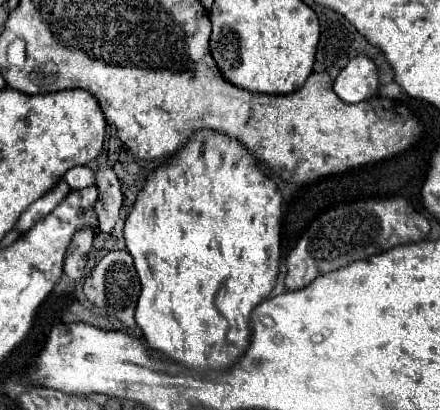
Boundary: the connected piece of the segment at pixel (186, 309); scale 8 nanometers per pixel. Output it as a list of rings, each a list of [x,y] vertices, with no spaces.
[[[201,131],[197,133],[187,147],[173,157],[167,165],[161,165],[155,173],[147,177],[147,183],[143,191],[137,195],[137,201],[131,207],[131,213],[125,221],[125,243],[127,251],[135,259],[135,269],[141,279],[141,295],[137,301],[137,311],[135,311],[135,321],[139,329],[143,331],[147,343],[161,351],[165,357],[171,361],[193,369],[193,371],[227,371],[231,369],[241,355],[247,351],[251,343],[251,313],[253,309],[271,293],[275,287],[277,275],[279,275],[279,255],[281,255],[281,245],[279,245],[279,231],[281,231],[281,195],[277,191],[277,185],[263,175],[253,157],[239,145],[239,141],[233,141],[221,133],[213,131]]]

